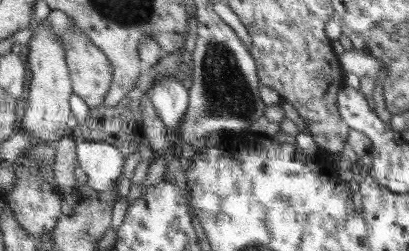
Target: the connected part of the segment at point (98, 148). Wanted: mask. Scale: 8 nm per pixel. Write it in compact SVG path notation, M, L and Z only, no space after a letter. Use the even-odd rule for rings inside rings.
M79 139L75 152L78 166L80 166L80 169L88 176L87 185L92 187L95 191L107 191L111 189L112 182L122 176L124 166L130 163L118 147L105 141Z

